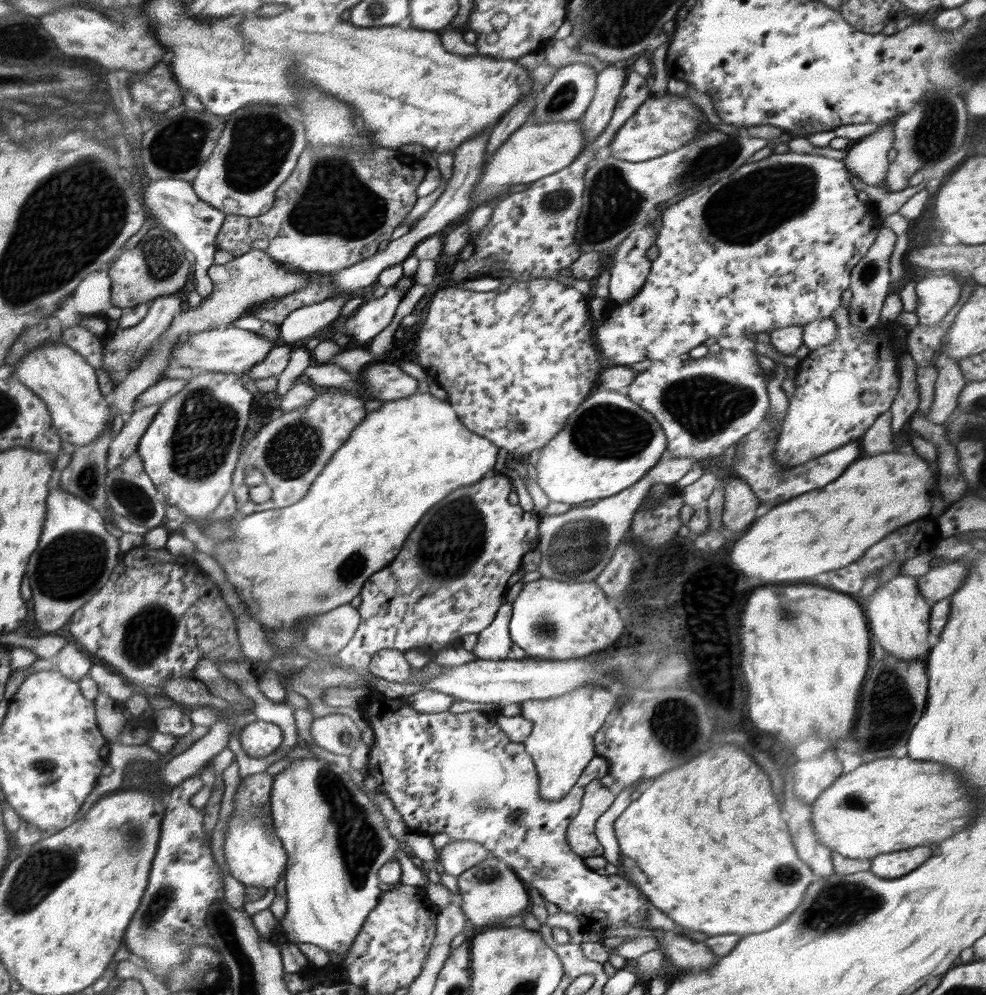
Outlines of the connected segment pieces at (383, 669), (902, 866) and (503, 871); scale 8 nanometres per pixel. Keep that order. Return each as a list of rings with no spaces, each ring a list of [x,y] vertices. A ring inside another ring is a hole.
[[[392,648],[382,649],[372,655],[368,670],[380,678],[402,684],[408,682],[412,673],[412,667],[404,658],[404,653]]]
[[[916,846],[912,850],[899,850],[892,854],[880,854],[871,859],[870,872],[880,878],[898,878],[918,868],[934,853],[934,846]]]
[[[489,855],[486,860],[462,872],[457,879],[458,892],[462,894],[462,897],[458,899],[461,912],[472,927],[481,928],[482,931],[498,928],[500,926],[500,924],[497,925],[498,920],[502,922],[507,918],[520,915],[531,906],[524,882],[500,858]]]

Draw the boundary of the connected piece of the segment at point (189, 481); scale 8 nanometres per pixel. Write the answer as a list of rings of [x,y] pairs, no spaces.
[[[197,371],[182,390],[161,404],[154,421],[140,438],[136,454],[140,456],[146,474],[153,480],[155,490],[164,498],[166,505],[178,508],[190,519],[201,520],[225,498],[240,456],[238,448],[242,446],[252,399],[252,387],[246,386],[239,375],[233,372]]]

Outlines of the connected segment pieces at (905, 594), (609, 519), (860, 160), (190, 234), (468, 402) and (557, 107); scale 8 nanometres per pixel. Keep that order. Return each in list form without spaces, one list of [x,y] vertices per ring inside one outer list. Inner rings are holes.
[[[898,574],[876,590],[864,607],[869,630],[876,636],[878,644],[886,653],[890,653],[902,661],[912,661],[916,657],[926,656],[931,644],[928,642],[930,633],[931,606],[926,597],[918,589],[918,577]]]
[[[674,458],[673,460],[660,460],[646,475],[642,476],[638,482],[630,486],[625,491],[614,494],[608,498],[596,501],[592,506],[573,506],[568,512],[561,515],[545,515],[539,519],[540,542],[537,548],[540,549],[542,563],[540,564],[540,573],[542,576],[569,583],[581,583],[593,581],[600,576],[602,570],[612,559],[618,543],[628,537],[631,522],[638,511],[638,508],[644,502],[649,494],[649,489],[654,484],[665,484],[667,486],[678,482],[695,464],[699,463],[694,458]]]
[[[882,122],[876,132],[854,140],[852,147],[847,148],[846,164],[848,174],[856,174],[862,182],[870,186],[880,186],[885,182],[890,161],[888,154],[894,144],[895,122]]]
[[[145,179],[140,192],[142,202],[146,202],[146,208],[150,210],[151,216],[156,220],[156,225],[174,233],[180,244],[195,256],[196,292],[201,297],[210,297],[210,293],[214,290],[214,282],[207,272],[214,265],[217,234],[225,222],[225,214],[210,203],[202,201],[194,192],[191,182],[186,179]]]
[[[545,277],[535,278],[526,282],[515,282],[510,285],[506,292],[500,292],[496,296],[496,302],[490,302],[490,291],[474,292],[464,290],[460,286],[448,287],[437,291],[432,297],[428,316],[418,334],[417,350],[419,364],[427,376],[432,376],[440,384],[442,390],[446,391],[446,401],[452,405],[458,418],[466,426],[467,430],[490,440],[500,449],[506,449],[514,457],[523,461],[529,457],[529,453],[536,449],[543,448],[557,434],[566,418],[582,404],[585,397],[588,397],[594,383],[597,383],[600,374],[600,355],[594,337],[596,322],[592,319],[589,311],[589,302],[585,295],[576,288],[563,284],[556,279],[546,280]]]
[[[584,63],[569,64],[555,70],[550,84],[544,88],[540,102],[534,109],[534,122],[548,124],[548,122],[574,122],[579,120],[592,102],[596,89],[598,72]]]

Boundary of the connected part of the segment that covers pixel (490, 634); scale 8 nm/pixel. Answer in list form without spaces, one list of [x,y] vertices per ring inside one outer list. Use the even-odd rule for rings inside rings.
[[[504,605],[498,609],[494,620],[478,635],[472,653],[478,659],[506,659],[513,642],[509,632],[512,606]]]

